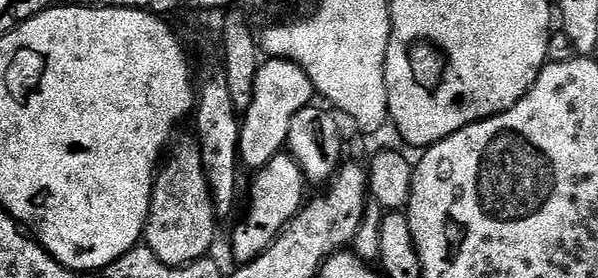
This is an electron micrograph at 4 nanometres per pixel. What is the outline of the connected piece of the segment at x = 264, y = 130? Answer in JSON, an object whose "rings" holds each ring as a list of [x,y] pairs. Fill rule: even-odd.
{"rings":[[[268,58],[257,73],[257,81],[253,85],[253,105],[242,112],[243,128],[239,142],[239,162],[244,168],[258,169],[269,161],[269,157],[280,154],[287,147],[289,129],[293,125],[293,117],[306,107],[312,106],[317,92],[309,81],[309,77],[296,63],[281,59]]]}

